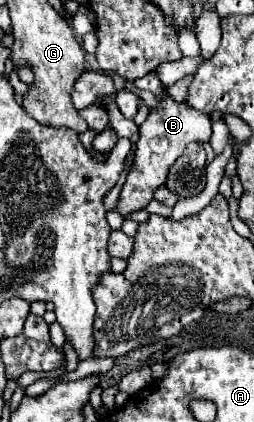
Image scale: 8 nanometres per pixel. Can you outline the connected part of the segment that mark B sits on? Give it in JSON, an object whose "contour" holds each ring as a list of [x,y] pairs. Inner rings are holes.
{"contour":[[[167,98],[163,104],[159,102],[157,110],[151,112],[147,120],[139,126],[135,164],[133,164],[133,170],[127,174],[125,186],[119,194],[117,212],[123,218],[127,218],[131,212],[143,210],[151,202],[155,188],[165,184],[169,168],[177,160],[177,156],[183,152],[183,148],[191,142],[207,144],[209,138],[211,138],[211,118],[207,114],[193,110],[187,104],[177,104],[171,98]]]}

